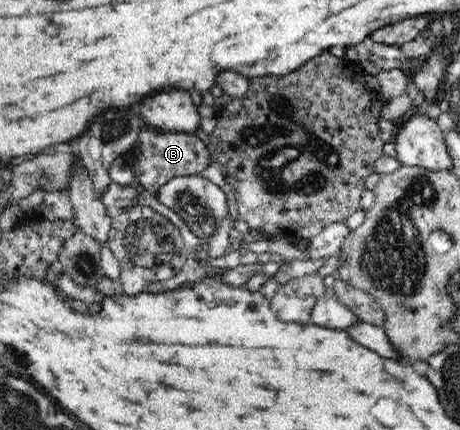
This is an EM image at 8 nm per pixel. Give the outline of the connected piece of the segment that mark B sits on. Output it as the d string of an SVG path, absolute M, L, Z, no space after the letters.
M143 129L136 143L139 151L128 155L128 162L143 190L159 190L169 179L173 179L172 177L200 174L210 164L209 151L196 135Z

